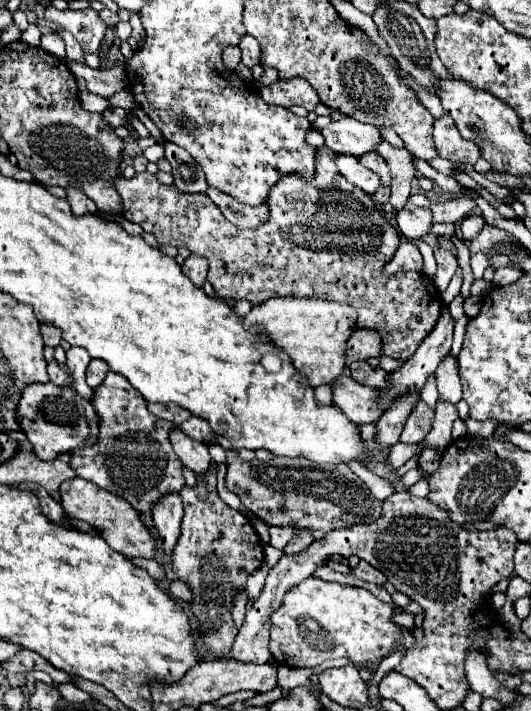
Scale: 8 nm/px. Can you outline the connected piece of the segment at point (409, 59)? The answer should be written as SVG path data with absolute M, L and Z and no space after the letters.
M382 1L378 5L378 9L372 15L380 35L386 39L388 47L392 49L392 55L396 57L396 61L400 63L400 67L410 73L416 83L420 83L422 87L426 87L426 79L430 79L430 75L442 75L446 79L446 75L450 75L446 71L446 67L442 65L440 57L436 55L436 47L434 47L434 35L436 35L436 21L424 17L416 5L406 3L406 1Z

